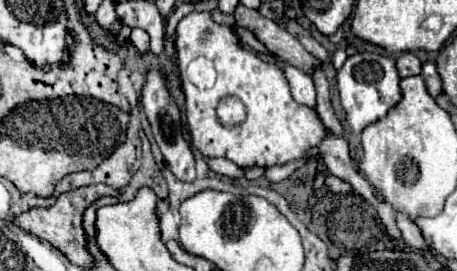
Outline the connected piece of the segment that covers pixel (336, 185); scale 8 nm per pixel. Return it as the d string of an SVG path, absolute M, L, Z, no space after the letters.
M328 175L328 177L326 177L324 187L326 187L332 195L348 195L348 193L354 193L354 191L352 191L352 185L350 185L348 181L342 181L340 177L334 177L334 175Z

